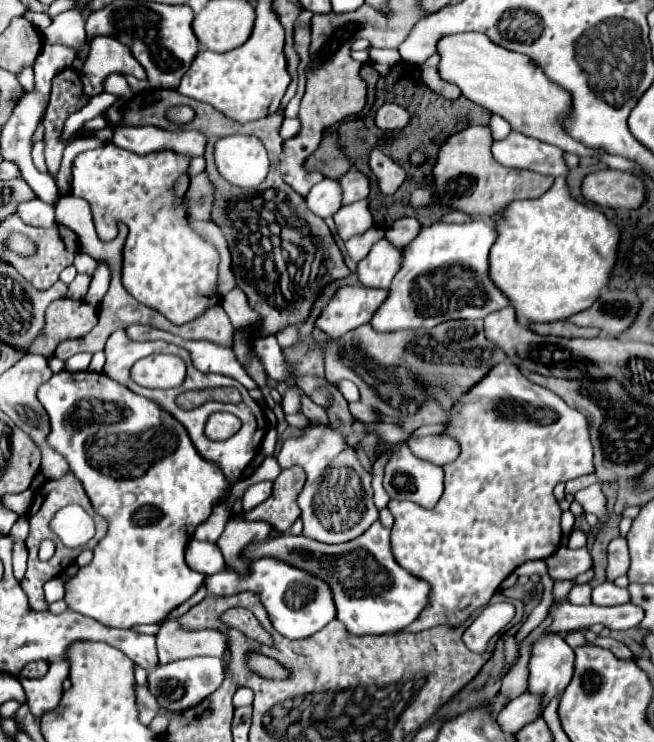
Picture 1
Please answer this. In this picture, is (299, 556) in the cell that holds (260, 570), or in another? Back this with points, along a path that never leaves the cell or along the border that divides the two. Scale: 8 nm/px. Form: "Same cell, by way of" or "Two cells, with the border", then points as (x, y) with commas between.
Two cells, with the border (250, 562), (266, 558), (278, 559), (322, 579), (322, 582), (325, 582), (326, 586), (330, 587), (330, 594), (332, 594), (336, 609), (336, 620)

